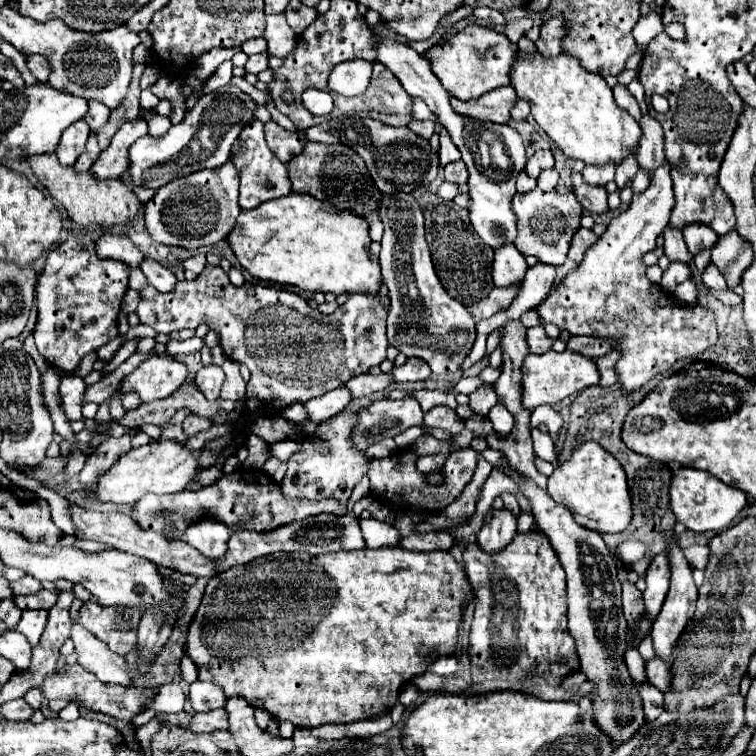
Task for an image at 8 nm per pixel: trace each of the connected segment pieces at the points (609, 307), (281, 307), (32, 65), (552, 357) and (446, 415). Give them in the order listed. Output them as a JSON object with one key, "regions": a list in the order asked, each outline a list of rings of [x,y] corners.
{"regions":[[[[665,161],[653,171],[649,187],[633,195],[629,209],[607,225],[603,237],[587,249],[583,263],[537,307],[545,323],[557,325],[559,331],[569,331],[569,335],[607,337],[615,343],[613,349],[621,353],[615,363],[615,375],[623,387],[623,395],[631,395],[657,375],[667,373],[675,361],[699,355],[717,343],[713,311],[701,305],[693,309],[683,307],[671,293],[649,283],[645,267],[641,265],[643,253],[655,249],[655,239],[667,227],[675,205],[671,169],[673,165]]],[[[207,265],[199,277],[187,281],[177,281],[173,291],[161,293],[153,285],[145,285],[141,291],[141,301],[137,307],[137,315],[143,325],[151,325],[157,333],[173,333],[181,329],[197,329],[205,323],[211,331],[219,335],[219,345],[231,361],[245,363],[251,371],[251,379],[247,383],[247,401],[245,401],[245,415],[251,417],[265,417],[265,415],[279,415],[285,407],[293,403],[305,403],[311,397],[319,397],[325,391],[341,387],[353,375],[369,373],[371,367],[381,365],[385,359],[387,349],[387,333],[385,321],[389,311],[389,295],[385,285],[381,291],[371,297],[363,293],[350,294],[348,300],[340,305],[331,315],[321,315],[309,309],[307,301],[301,299],[297,293],[289,293],[285,289],[275,287],[257,287],[253,283],[245,283],[241,287],[231,285],[227,273],[217,265]]],[[[29,55],[27,57],[27,67],[39,81],[47,81],[47,77],[49,77],[49,63],[47,63],[47,59],[43,55]]],[[[547,351],[541,355],[529,354],[525,357],[521,373],[523,373],[523,407],[529,411],[537,409],[539,405],[555,405],[561,399],[585,387],[597,385],[599,381],[599,371],[595,363],[579,353],[569,353],[569,351],[563,351],[563,353]]],[[[435,407],[425,415],[425,427],[427,429],[445,429],[449,435],[457,435],[463,429],[463,423],[457,423],[457,415],[455,411],[447,409],[447,407]]]]}

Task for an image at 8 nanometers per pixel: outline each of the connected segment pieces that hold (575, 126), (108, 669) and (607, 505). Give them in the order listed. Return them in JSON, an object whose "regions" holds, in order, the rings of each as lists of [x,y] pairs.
{"regions":[[[[539,53],[535,59],[517,57],[511,71],[511,85],[517,97],[529,101],[531,115],[543,127],[543,131],[561,147],[569,159],[579,159],[585,165],[615,165],[619,167],[629,155],[635,153],[643,135],[639,123],[613,99],[611,87],[603,77],[589,75],[583,67],[567,55],[543,59]]],[[[73,623],[71,639],[75,643],[75,655],[81,667],[95,673],[97,679],[103,683],[129,685],[123,657],[109,651],[109,647],[101,639],[97,639],[89,629],[79,623]]],[[[595,441],[579,445],[573,451],[571,459],[553,471],[547,491],[559,505],[565,505],[575,515],[575,521],[579,525],[587,529],[593,529],[597,533],[621,533],[631,525],[633,501],[625,469],[613,455],[609,455],[609,451],[605,451]]]]}

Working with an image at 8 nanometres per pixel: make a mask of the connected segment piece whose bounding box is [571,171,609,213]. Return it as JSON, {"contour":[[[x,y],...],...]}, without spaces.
{"contour":[[[577,171],[571,173],[571,181],[573,181],[573,191],[585,211],[589,211],[589,213],[607,213],[609,211],[605,187],[585,185],[581,173],[577,173]]]}

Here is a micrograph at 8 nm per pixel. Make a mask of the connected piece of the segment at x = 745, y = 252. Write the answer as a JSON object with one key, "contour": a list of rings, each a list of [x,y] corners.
{"contour":[[[735,231],[719,237],[717,253],[713,253],[713,265],[725,275],[727,285],[735,287],[741,281],[745,267],[749,267],[753,251],[749,251],[749,243],[745,243]]]}

